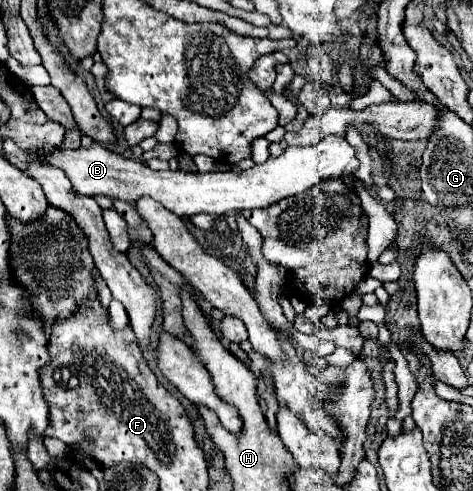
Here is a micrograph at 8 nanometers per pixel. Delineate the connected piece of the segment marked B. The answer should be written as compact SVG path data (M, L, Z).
M327 136L313 146L287 148L281 156L269 158L265 164L255 164L251 170L243 170L239 174L235 172L185 174L181 170L153 172L141 160L123 158L121 154L109 152L101 144L91 144L89 148L79 148L79 150L57 150L55 148L55 150L49 150L49 154L45 156L45 162L61 168L71 180L75 192L79 194L85 194L85 196L105 194L109 198L119 198L125 202L131 202L141 196L151 196L157 202L161 202L167 210L183 218L197 214L197 212L207 212L217 218L217 216L223 216L235 210L265 208L291 194L301 194L303 190L309 190L321 180L353 174L361 166L357 158L357 150L347 142L345 136Z

